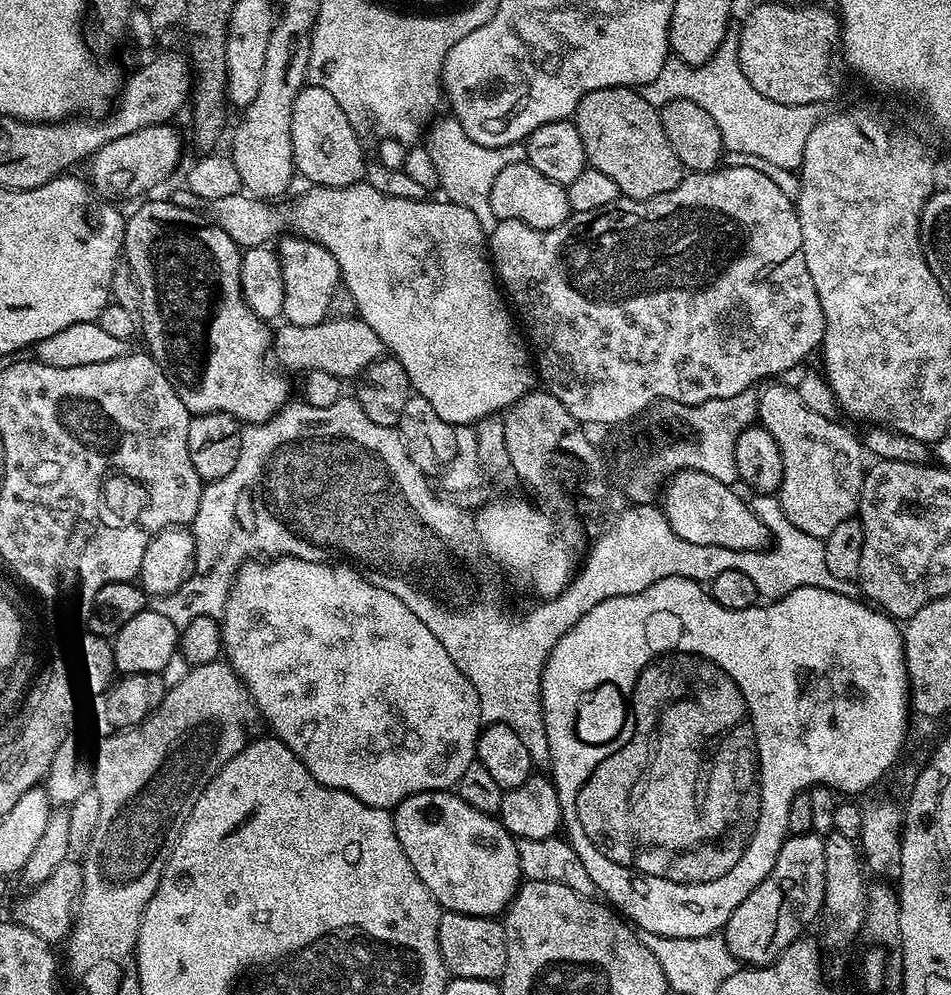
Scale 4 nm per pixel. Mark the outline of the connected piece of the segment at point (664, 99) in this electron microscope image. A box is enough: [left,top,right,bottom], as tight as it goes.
[642,35,822,169]

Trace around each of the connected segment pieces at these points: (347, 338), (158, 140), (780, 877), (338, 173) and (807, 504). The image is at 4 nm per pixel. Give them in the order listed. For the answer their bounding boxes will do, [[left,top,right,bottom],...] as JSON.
[[272,316,385,380],[87,123,184,202],[722,833,825,968],[290,83,366,188],[758,382,866,538]]

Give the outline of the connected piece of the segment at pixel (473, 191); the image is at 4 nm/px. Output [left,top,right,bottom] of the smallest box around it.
[426,119,525,234]

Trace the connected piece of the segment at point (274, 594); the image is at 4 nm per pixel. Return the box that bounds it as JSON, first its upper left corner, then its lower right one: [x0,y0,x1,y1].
[222,556,482,810]

